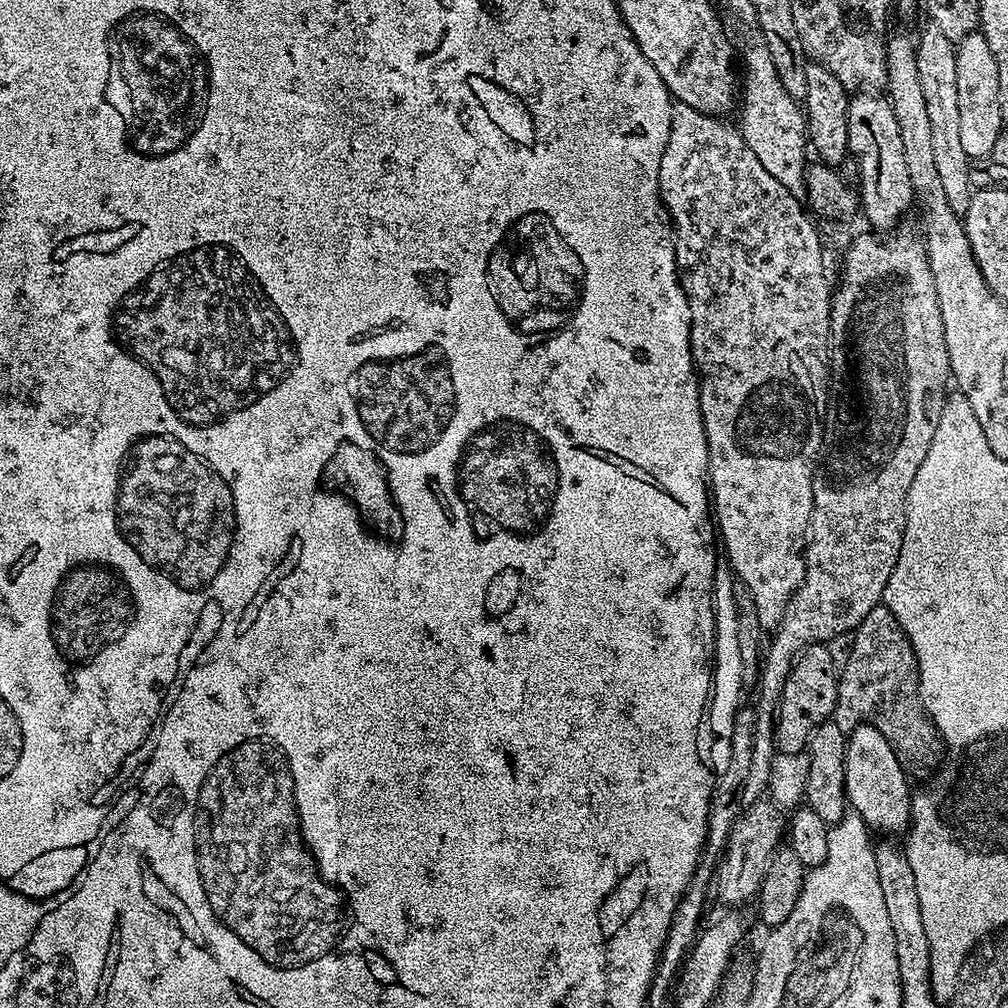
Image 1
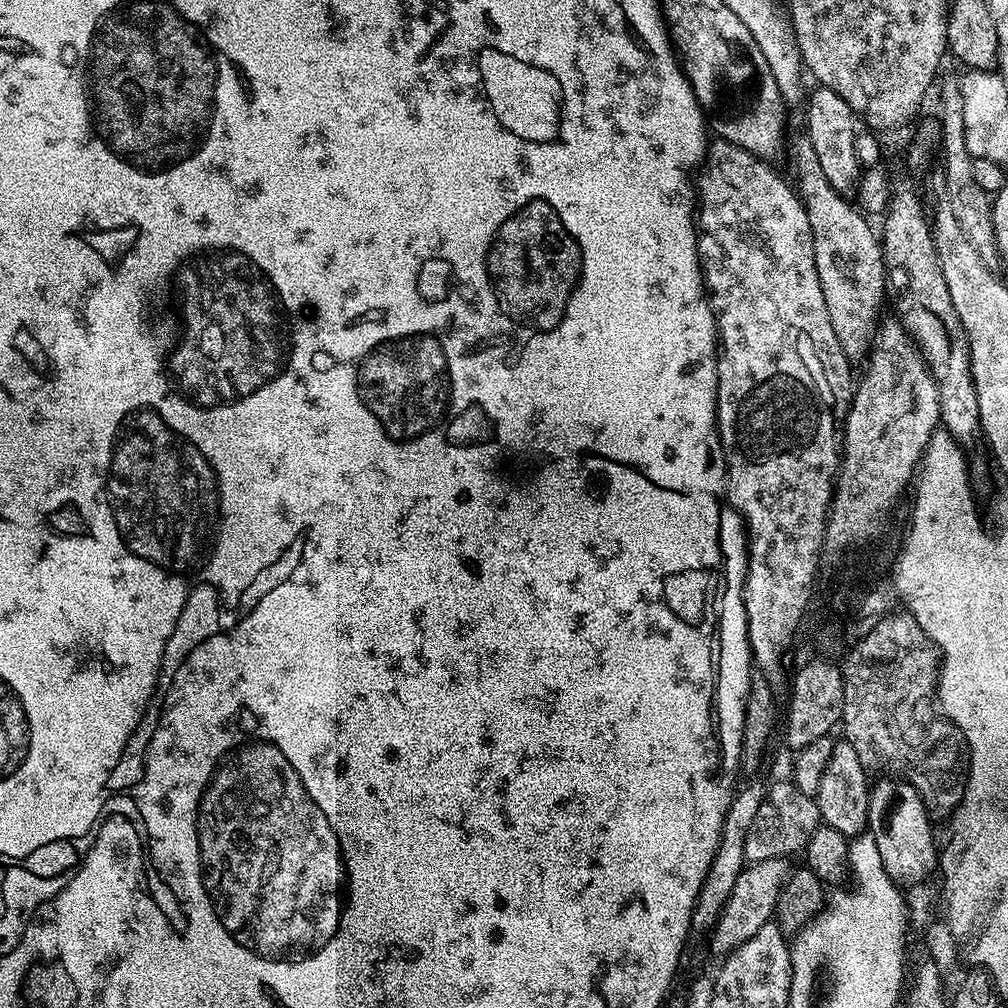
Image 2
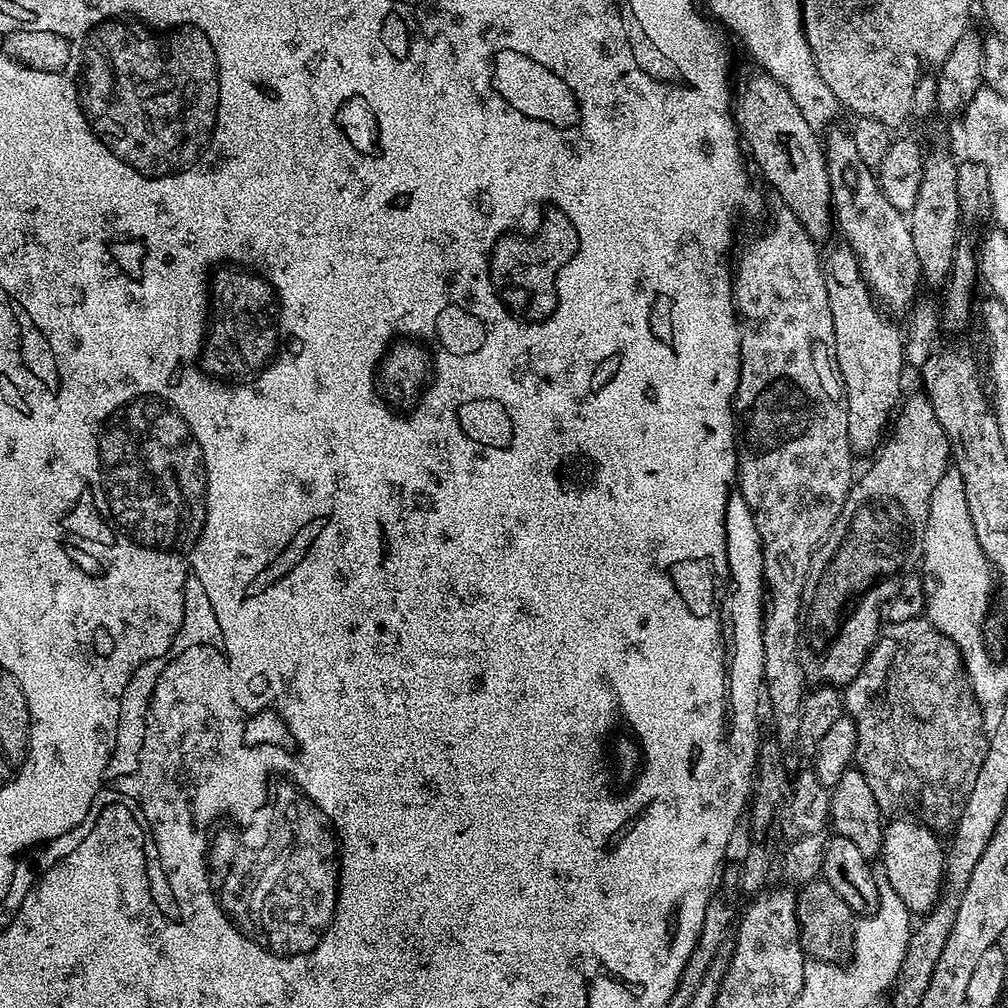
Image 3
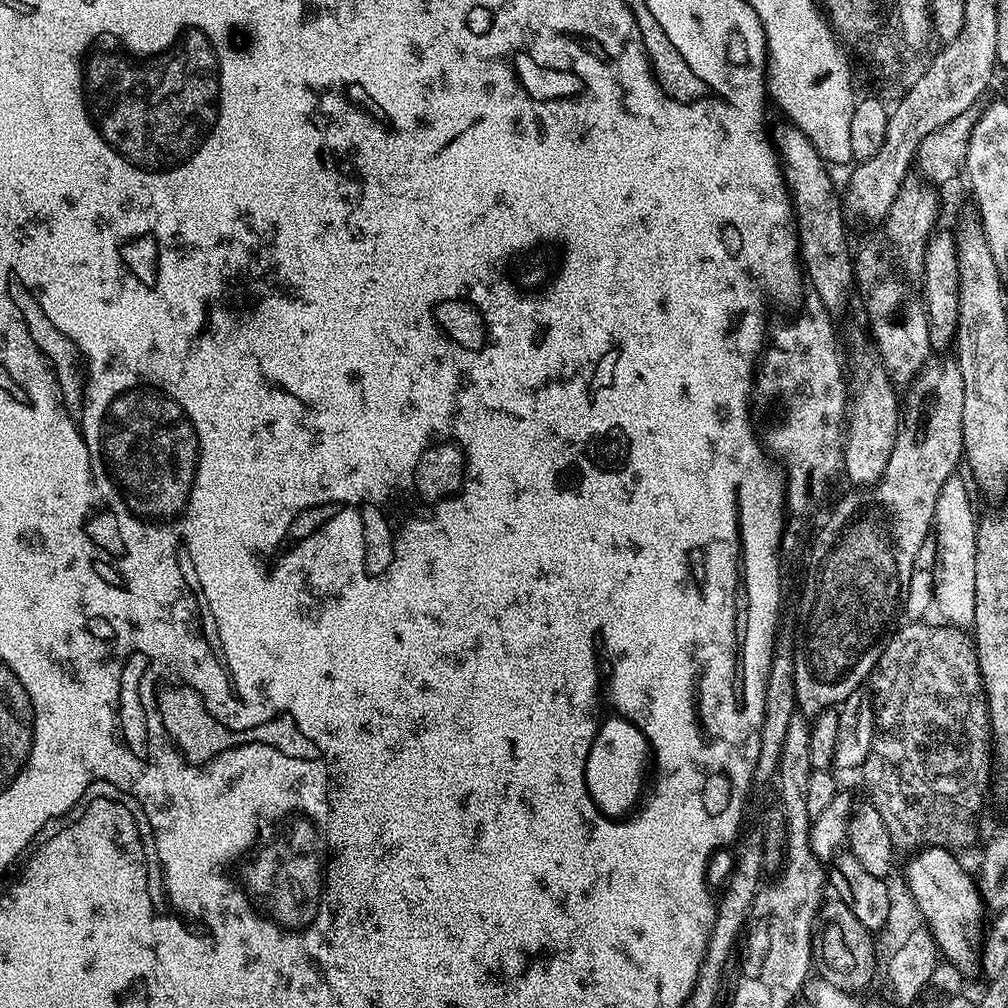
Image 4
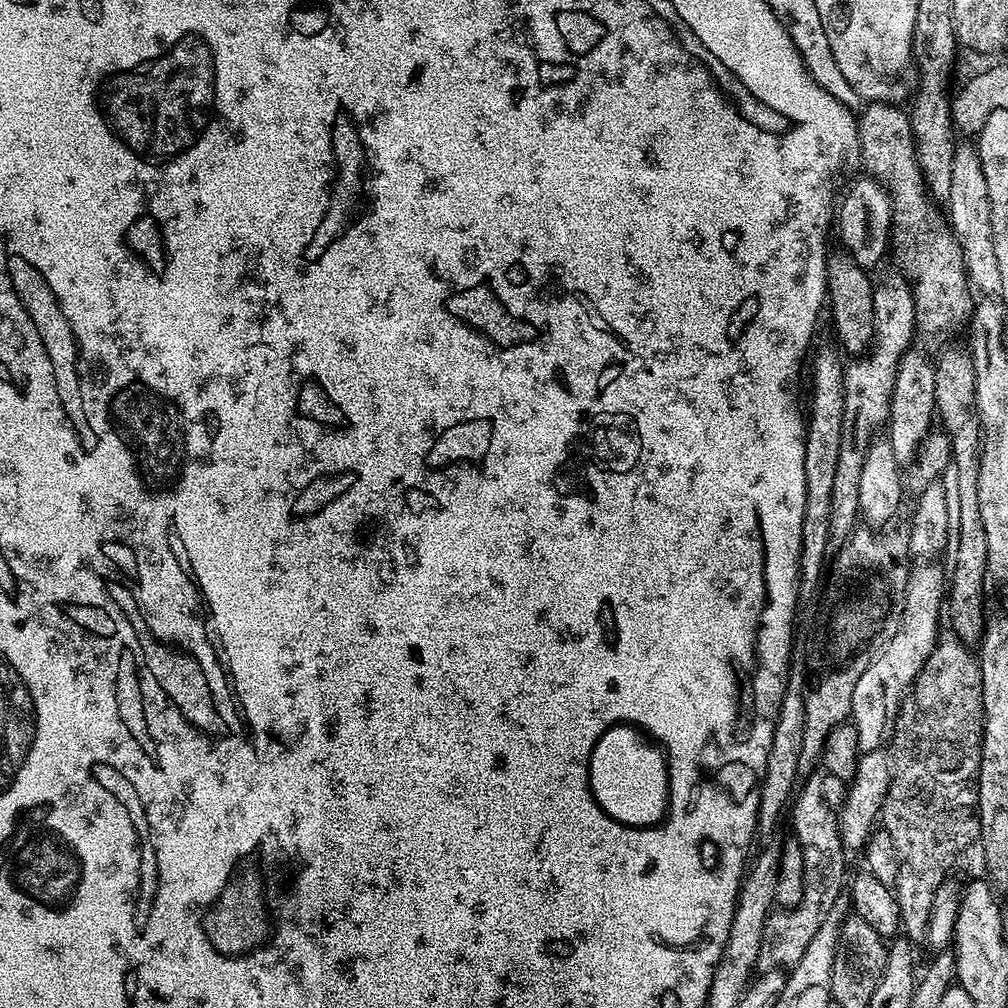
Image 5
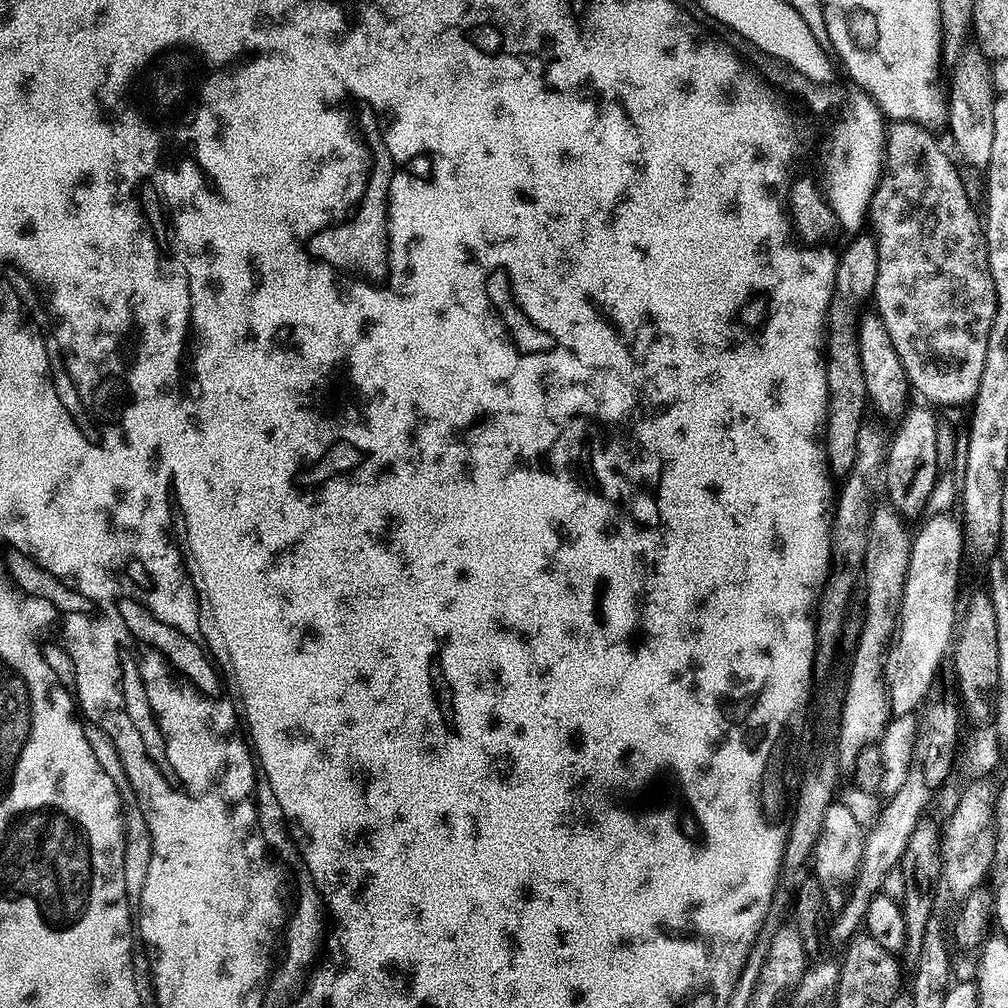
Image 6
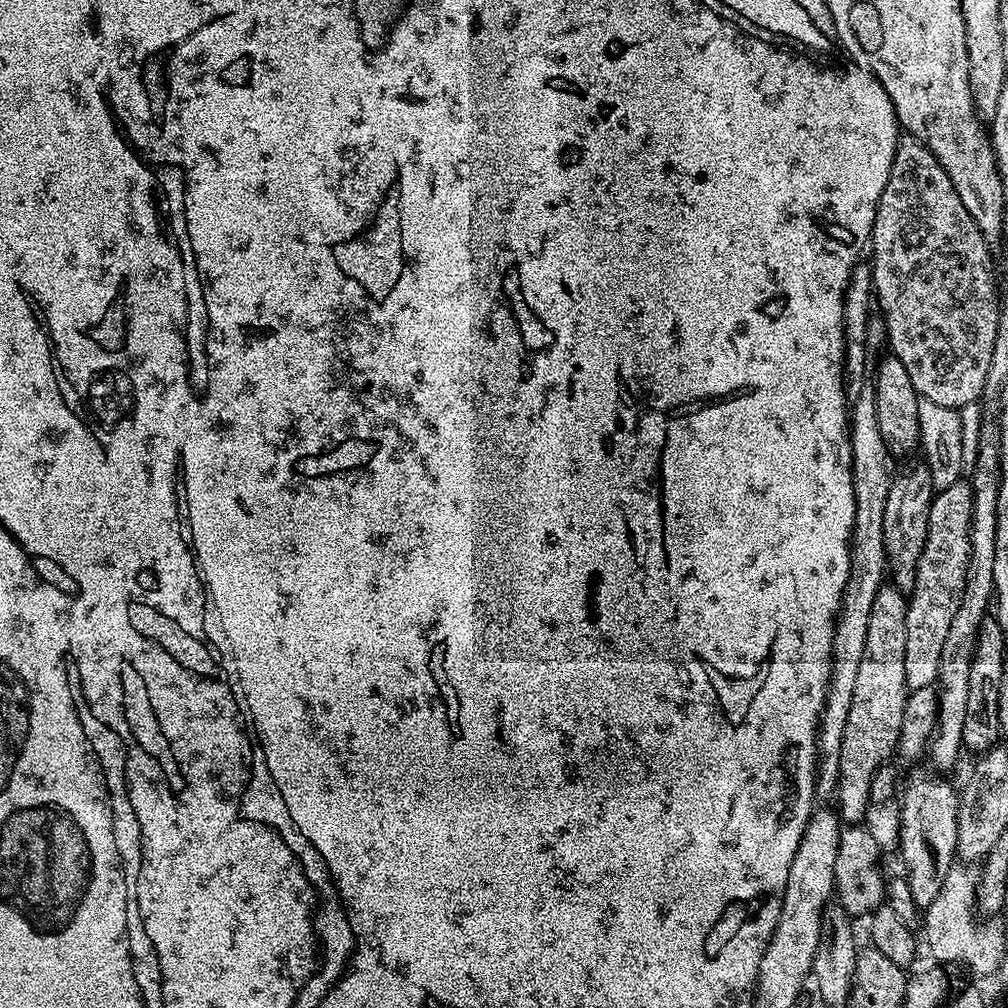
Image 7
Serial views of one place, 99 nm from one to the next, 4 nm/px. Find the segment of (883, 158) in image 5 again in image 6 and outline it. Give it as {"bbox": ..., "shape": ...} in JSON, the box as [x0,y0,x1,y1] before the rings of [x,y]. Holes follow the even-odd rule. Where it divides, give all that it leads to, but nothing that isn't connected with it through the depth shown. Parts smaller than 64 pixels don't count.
{"bbox":[870,119,996,404],"shape":[[[893,119],[887,125],[884,134],[884,165],[880,174],[880,181],[872,195],[870,205],[870,222],[876,226],[874,235],[878,246],[878,282],[874,293],[875,311],[880,313],[882,322],[890,334],[890,342],[894,342],[894,350],[898,350],[898,358],[908,375],[908,383],[925,396],[927,403],[936,404],[964,404],[976,399],[978,394],[978,382],[982,382],[982,366],[986,366],[986,350],[992,323],[996,317],[996,291],[994,290],[994,278],[990,274],[990,262],[988,261],[988,243],[984,237],[981,217],[976,217],[972,209],[972,202],[964,190],[964,182],[956,170],[957,165],[953,157],[944,153],[944,148],[924,129],[923,123],[914,120]]]}

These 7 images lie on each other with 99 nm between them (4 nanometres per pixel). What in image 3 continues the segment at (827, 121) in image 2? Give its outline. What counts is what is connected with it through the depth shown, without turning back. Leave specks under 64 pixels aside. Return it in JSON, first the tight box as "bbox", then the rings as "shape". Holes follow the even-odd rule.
{"bbox":[822,126,922,314],"shape":[[[837,126],[831,127],[829,129],[829,136],[823,137],[822,143],[824,145],[824,156],[828,160],[828,177],[830,178],[830,186],[832,187],[832,210],[834,213],[835,223],[844,231],[845,236],[848,238],[846,240],[847,247],[851,248],[854,255],[860,259],[860,273],[864,276],[865,282],[868,284],[868,289],[872,291],[873,297],[878,301],[881,309],[885,313],[893,314],[892,312],[904,312],[907,313],[911,309],[912,305],[916,303],[918,299],[918,293],[916,293],[916,287],[922,284],[922,277],[920,273],[920,266],[918,256],[915,254],[914,250],[914,238],[911,237],[911,226],[909,224],[909,217],[905,213],[900,212],[895,209],[894,206],[887,201],[887,198],[883,195],[880,189],[880,181],[878,179],[877,173],[866,163],[862,162],[862,158],[858,154],[857,148],[854,146],[852,141],[851,131],[847,129],[840,130],[836,128]]]}

